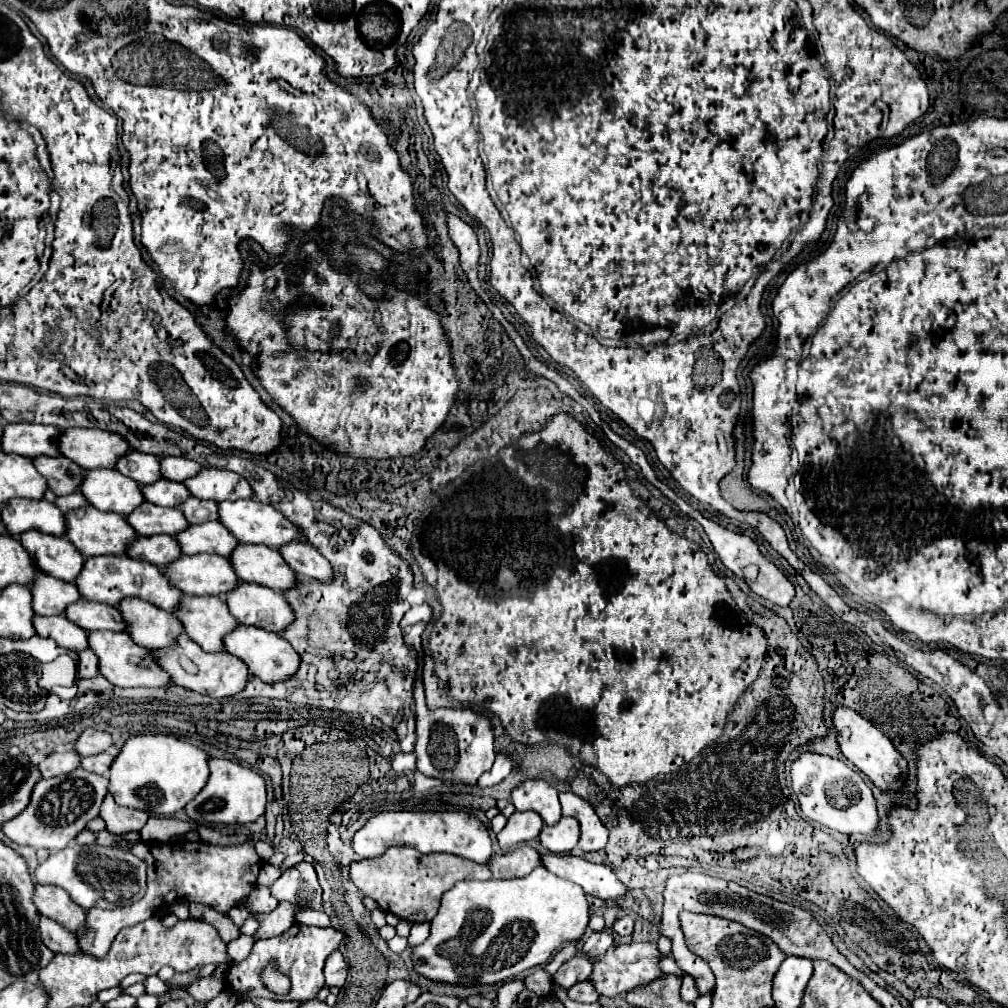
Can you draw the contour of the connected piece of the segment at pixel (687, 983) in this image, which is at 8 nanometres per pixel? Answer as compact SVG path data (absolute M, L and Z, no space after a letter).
M683 972L683 986L681 986L681 998L685 1000L685 1002L693 1002L695 998L699 996L699 990L697 990L697 986L695 986L695 980L689 976L689 974L685 974Z

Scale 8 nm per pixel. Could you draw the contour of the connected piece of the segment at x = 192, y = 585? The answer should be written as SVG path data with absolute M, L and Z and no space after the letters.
M183 554L163 568L163 576L183 594L195 596L225 594L227 590L235 590L235 584L239 584L229 560L219 554Z

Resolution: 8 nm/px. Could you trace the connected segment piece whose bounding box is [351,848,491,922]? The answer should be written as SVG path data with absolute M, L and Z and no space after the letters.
M391 848L383 858L373 862L353 862L351 880L363 896L371 896L379 902L381 910L389 910L395 916L409 922L429 922L439 910L441 896L453 888L457 880L489 880L487 866L471 862L453 854L421 854L415 848Z

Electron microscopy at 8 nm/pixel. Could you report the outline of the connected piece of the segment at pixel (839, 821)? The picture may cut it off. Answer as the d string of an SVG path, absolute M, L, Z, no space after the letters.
M803 752L801 758L793 762L791 774L793 774L793 792L797 794L801 812L807 820L819 822L821 826L827 826L843 834L877 836L879 832L877 802L871 794L871 788L851 766L831 756Z

